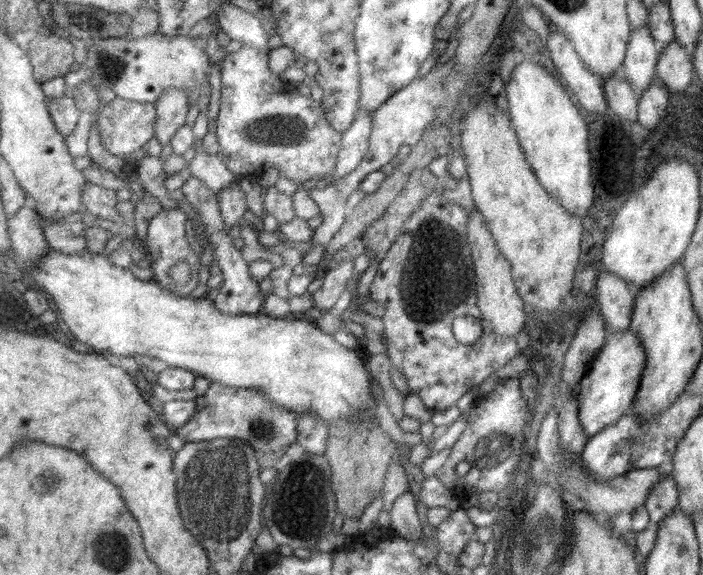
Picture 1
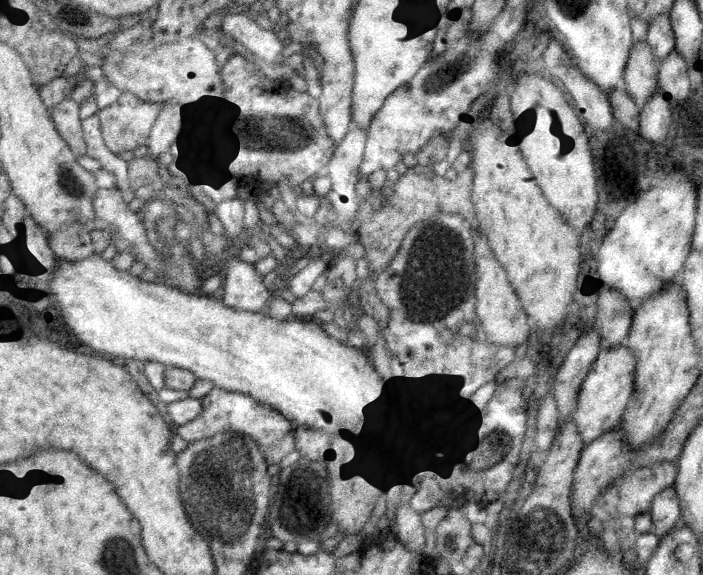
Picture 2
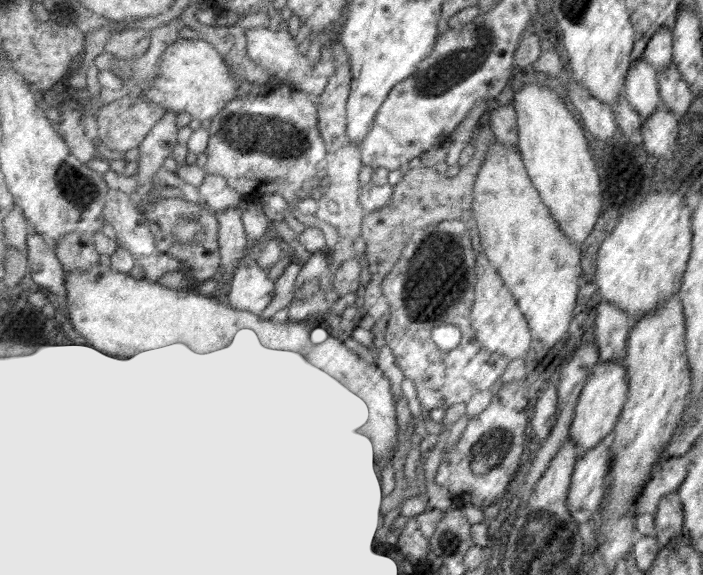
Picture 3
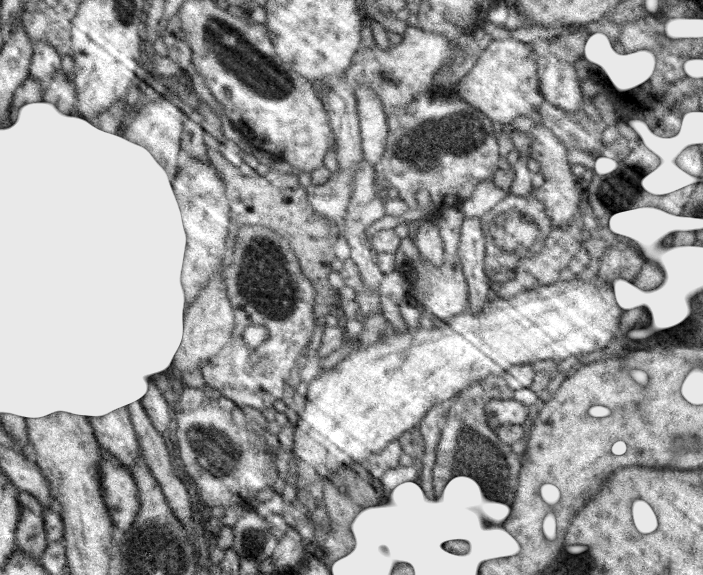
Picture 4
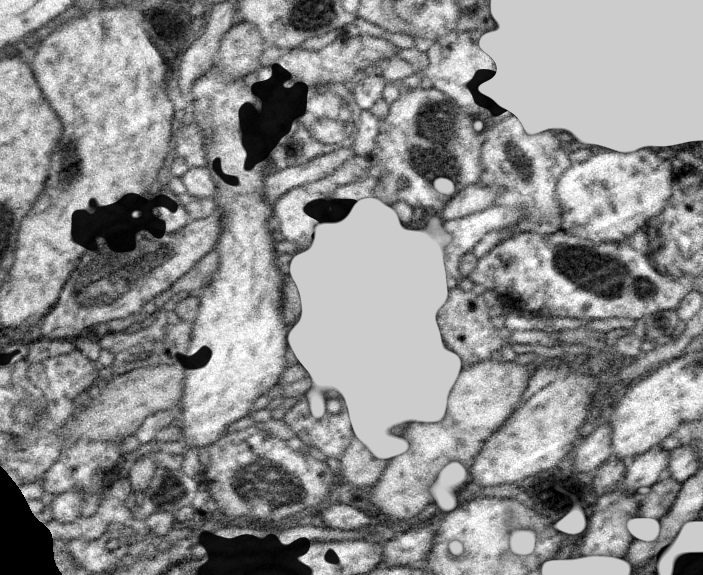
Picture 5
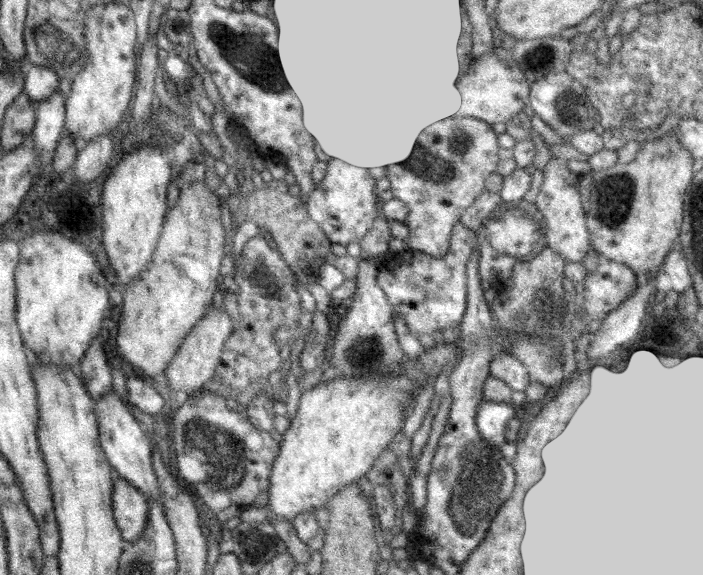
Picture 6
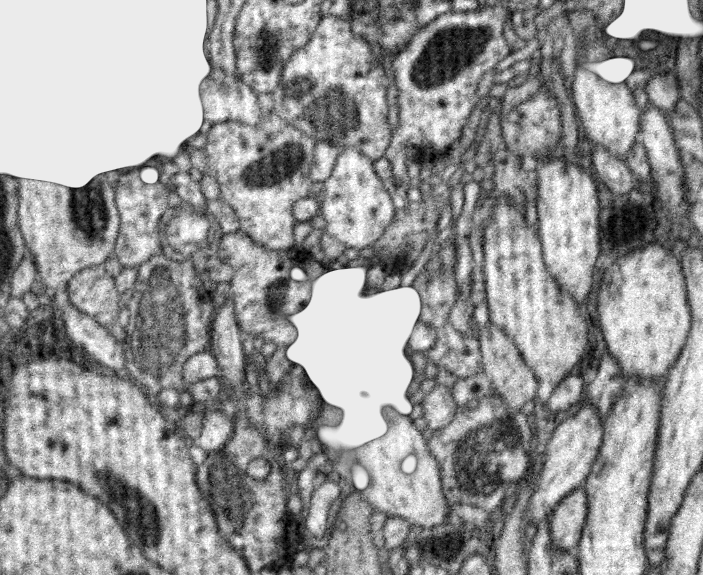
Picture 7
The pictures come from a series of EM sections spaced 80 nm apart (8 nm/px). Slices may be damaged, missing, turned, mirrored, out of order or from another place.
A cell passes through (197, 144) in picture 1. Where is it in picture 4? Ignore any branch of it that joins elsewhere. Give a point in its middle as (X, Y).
(486, 196)

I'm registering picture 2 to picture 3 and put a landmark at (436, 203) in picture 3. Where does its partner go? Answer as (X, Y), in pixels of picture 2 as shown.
(436, 203)

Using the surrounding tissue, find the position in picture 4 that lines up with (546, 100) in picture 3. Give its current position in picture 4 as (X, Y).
(156, 100)

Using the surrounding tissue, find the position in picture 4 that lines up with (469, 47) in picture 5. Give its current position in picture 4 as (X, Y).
(510, 73)

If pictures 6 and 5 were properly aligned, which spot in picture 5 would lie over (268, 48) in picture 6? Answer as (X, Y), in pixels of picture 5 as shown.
(602, 251)

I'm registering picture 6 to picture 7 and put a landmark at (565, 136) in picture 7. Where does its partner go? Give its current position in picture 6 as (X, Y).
(137, 136)

